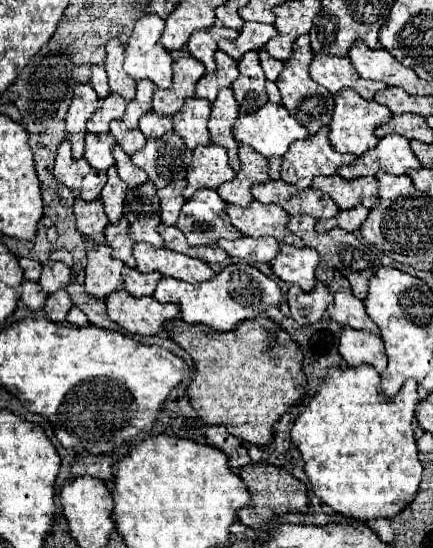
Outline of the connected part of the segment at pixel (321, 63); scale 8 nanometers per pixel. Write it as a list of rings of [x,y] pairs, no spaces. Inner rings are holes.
[[[314,55],[314,61],[310,65],[310,75],[318,85],[326,87],[332,95],[336,95],[342,89],[354,89],[360,97],[374,99],[378,91],[386,89],[386,83],[364,81],[362,77],[358,77],[350,57]]]

